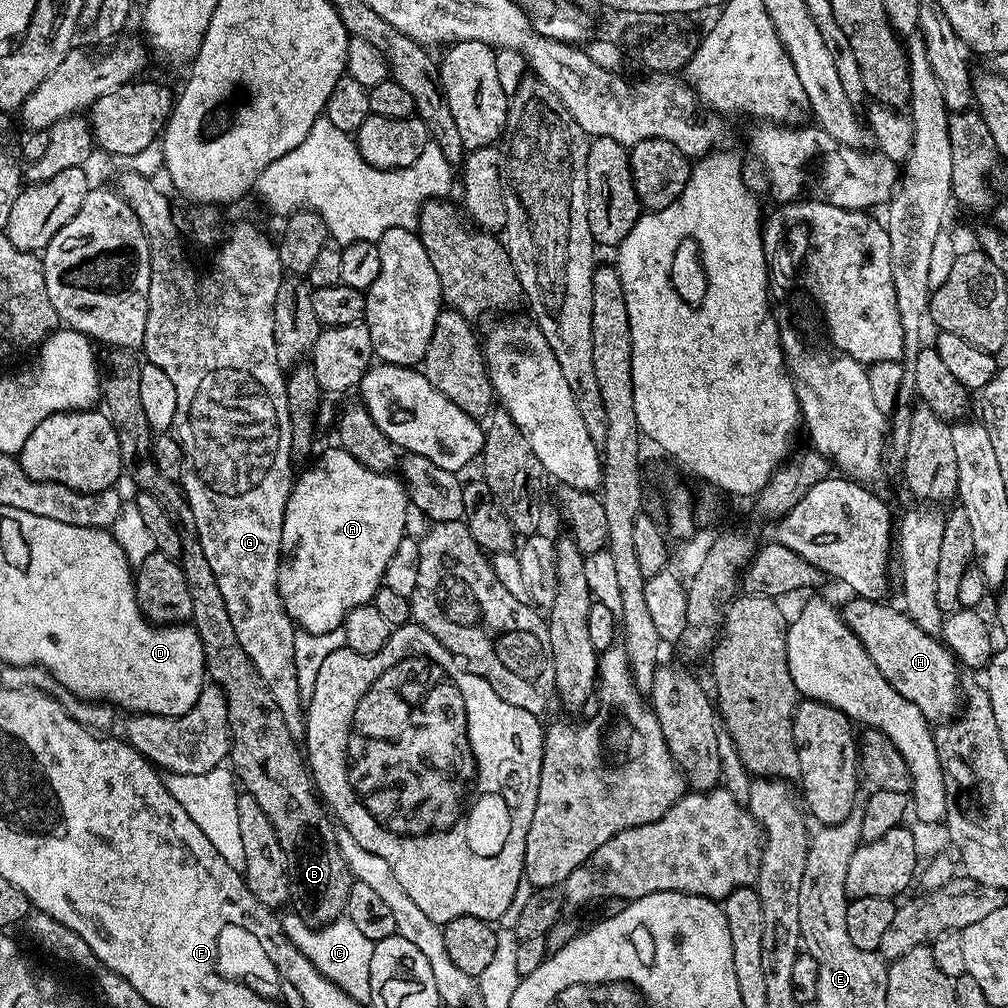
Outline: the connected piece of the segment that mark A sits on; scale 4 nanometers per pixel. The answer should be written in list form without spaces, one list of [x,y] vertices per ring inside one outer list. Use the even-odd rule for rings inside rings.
[[[339,446],[318,456],[313,468],[295,477],[288,496],[288,509],[282,522],[278,594],[297,629],[326,634],[341,627],[350,610],[375,601],[376,591],[384,583],[386,566],[390,566],[398,542],[406,538],[404,527],[408,524],[410,501],[403,483],[395,475],[366,470],[362,462],[354,462]]]

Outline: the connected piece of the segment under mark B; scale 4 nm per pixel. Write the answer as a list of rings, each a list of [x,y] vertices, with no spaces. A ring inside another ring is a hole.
[[[112,350],[102,360],[102,408],[108,421],[118,434],[118,454],[120,467],[126,470],[139,491],[158,498],[162,510],[170,518],[170,523],[178,530],[178,542],[182,542],[179,562],[182,574],[186,574],[186,586],[190,586],[190,606],[192,607],[191,627],[196,629],[204,647],[204,667],[211,683],[224,692],[228,703],[228,725],[232,735],[230,768],[235,773],[239,787],[247,795],[256,799],[258,806],[270,818],[274,832],[278,834],[278,846],[288,859],[288,891],[297,916],[311,928],[322,928],[344,916],[346,898],[354,883],[350,866],[342,858],[336,841],[337,825],[326,811],[314,791],[314,783],[305,757],[296,749],[297,737],[290,734],[274,694],[262,682],[252,659],[242,650],[238,642],[238,630],[226,614],[226,602],[218,590],[214,570],[202,550],[202,538],[198,534],[198,522],[194,522],[194,510],[184,497],[184,489],[173,477],[162,474],[152,461],[152,437],[150,422],[142,410],[142,397],[138,386],[141,361],[135,360],[128,350]]]

